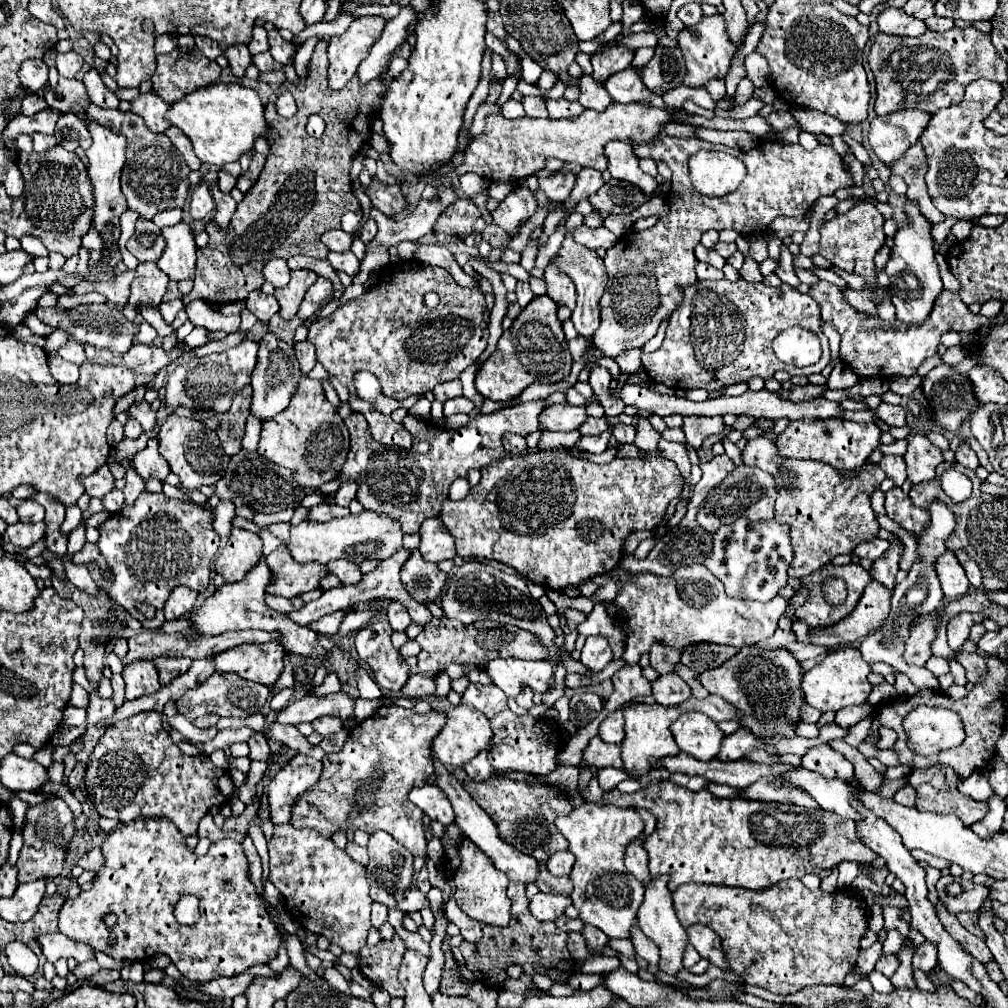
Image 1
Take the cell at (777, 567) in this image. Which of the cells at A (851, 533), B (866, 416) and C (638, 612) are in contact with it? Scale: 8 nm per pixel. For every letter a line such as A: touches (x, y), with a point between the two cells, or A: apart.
A: touches (790, 542)
B: apart
C: touches (735, 597)

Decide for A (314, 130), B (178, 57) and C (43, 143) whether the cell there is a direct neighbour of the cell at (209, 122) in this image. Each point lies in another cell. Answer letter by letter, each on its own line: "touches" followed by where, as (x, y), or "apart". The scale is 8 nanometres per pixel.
A: apart
B: touches (193, 91)
C: apart

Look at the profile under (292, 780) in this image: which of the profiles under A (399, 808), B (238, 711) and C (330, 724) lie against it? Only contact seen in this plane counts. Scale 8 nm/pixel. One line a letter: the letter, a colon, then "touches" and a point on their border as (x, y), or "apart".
A: touches (306, 791)
B: apart
C: apart

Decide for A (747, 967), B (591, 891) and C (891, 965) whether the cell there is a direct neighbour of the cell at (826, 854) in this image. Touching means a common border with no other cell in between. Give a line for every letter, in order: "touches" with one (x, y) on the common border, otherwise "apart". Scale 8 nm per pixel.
A: touches (737, 886)
B: touches (609, 803)
C: apart

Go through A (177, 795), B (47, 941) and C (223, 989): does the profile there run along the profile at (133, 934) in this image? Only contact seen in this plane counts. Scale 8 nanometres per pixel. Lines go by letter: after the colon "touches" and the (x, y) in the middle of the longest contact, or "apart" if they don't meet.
A: touches (160, 817)
B: touches (76, 940)
C: touches (234, 975)

